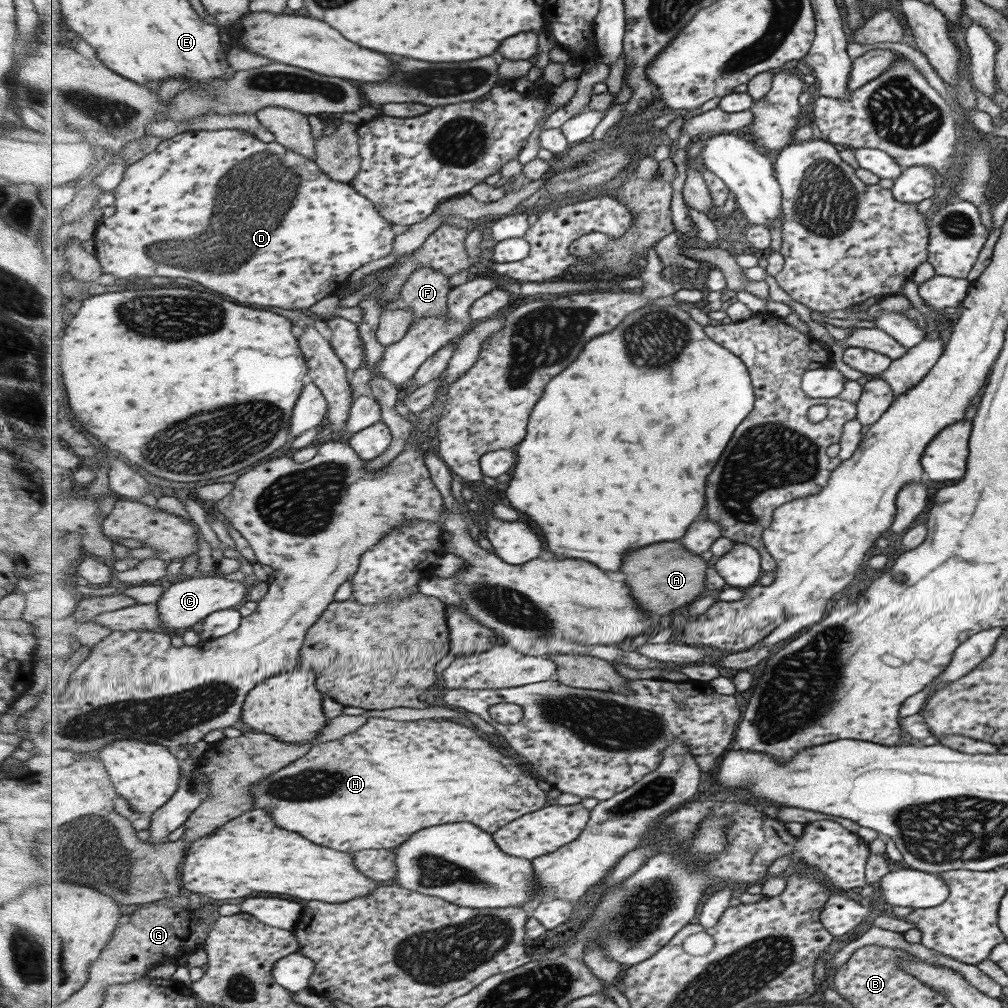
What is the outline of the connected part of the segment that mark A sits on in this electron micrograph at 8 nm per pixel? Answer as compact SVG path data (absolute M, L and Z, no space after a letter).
M663 542L635 550L633 554L629 554L629 558L625 558L625 574L629 586L633 586L632 594L650 616L663 616L671 610L691 604L699 595L707 593L705 574L711 564L686 548L681 542Z

